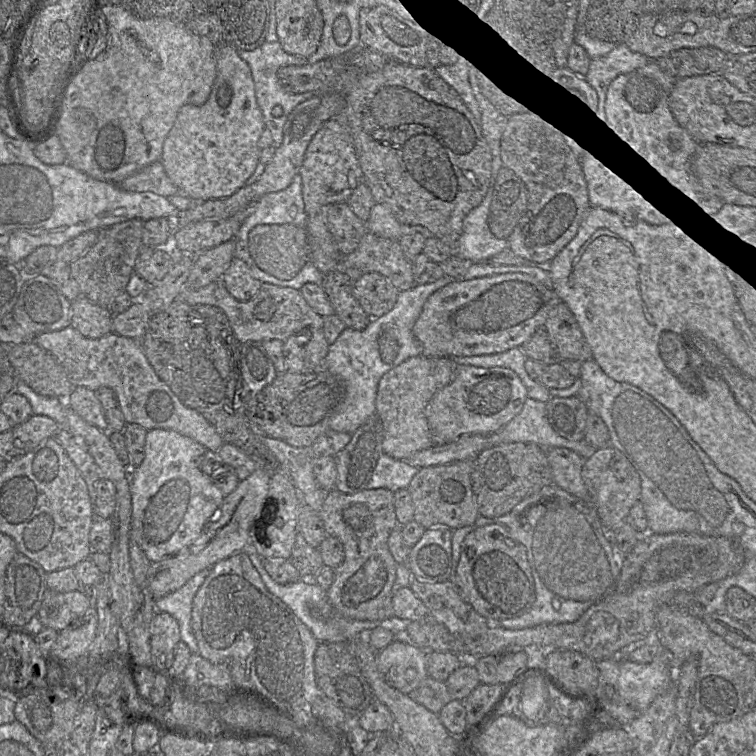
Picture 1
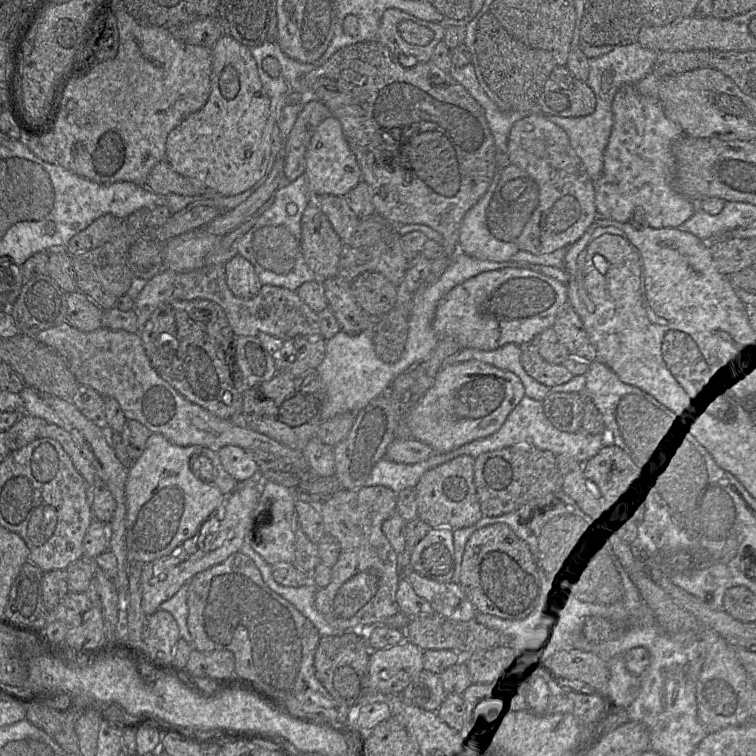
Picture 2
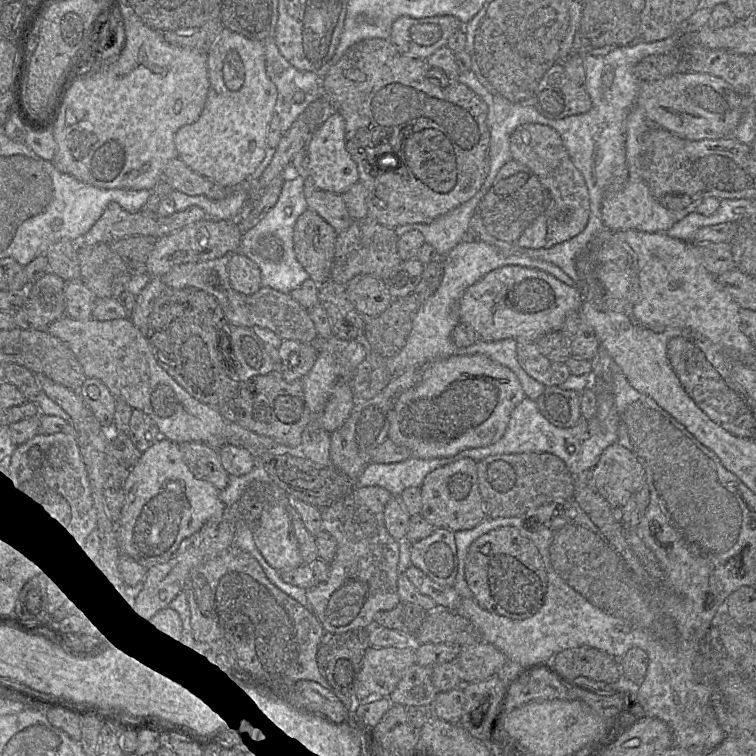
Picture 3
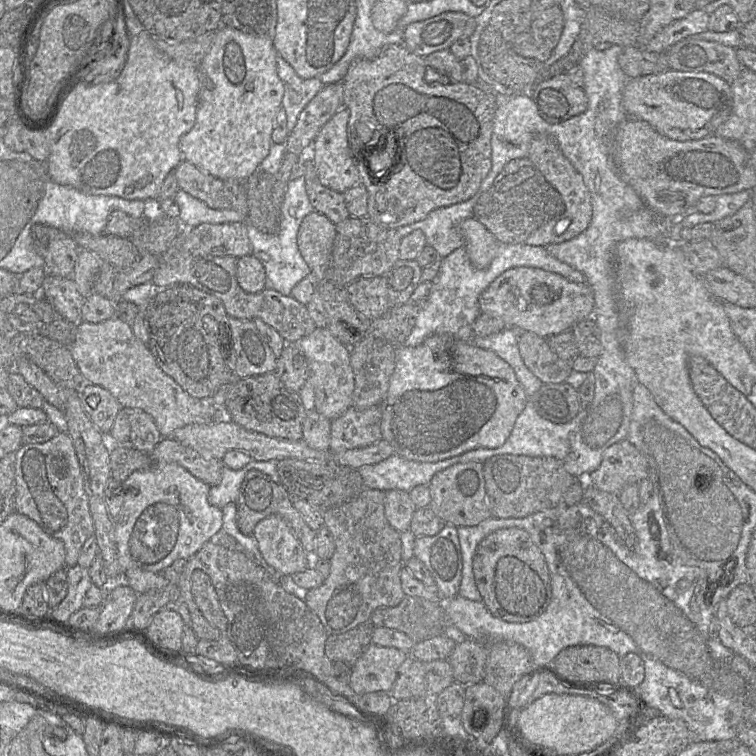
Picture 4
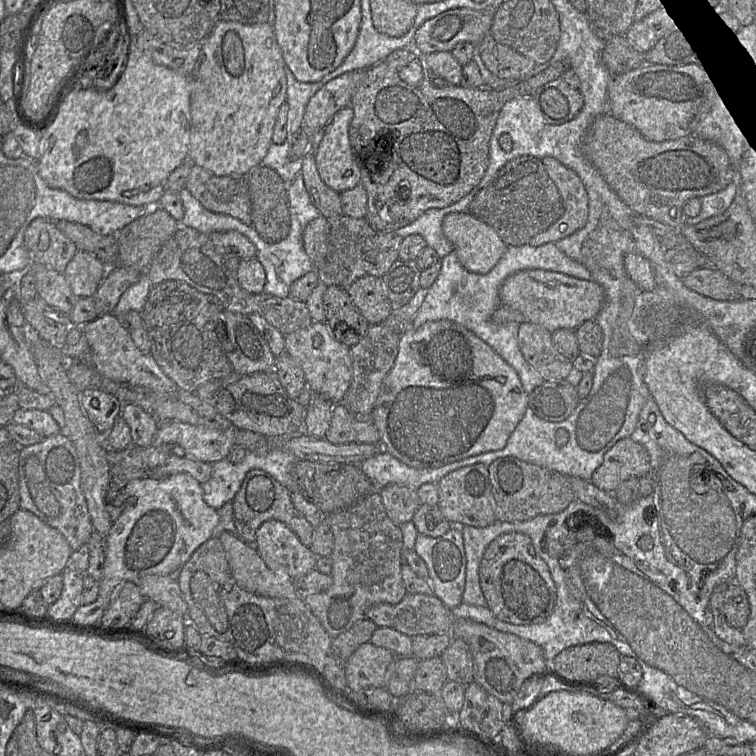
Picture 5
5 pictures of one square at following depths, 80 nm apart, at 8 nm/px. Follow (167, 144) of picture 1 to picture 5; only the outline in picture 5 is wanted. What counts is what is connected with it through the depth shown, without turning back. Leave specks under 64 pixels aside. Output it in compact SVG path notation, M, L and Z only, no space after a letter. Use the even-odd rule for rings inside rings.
M219 20L200 43L201 53L189 76L191 129L188 160L217 176L244 176L267 155L281 105L286 101L285 62L273 26Z

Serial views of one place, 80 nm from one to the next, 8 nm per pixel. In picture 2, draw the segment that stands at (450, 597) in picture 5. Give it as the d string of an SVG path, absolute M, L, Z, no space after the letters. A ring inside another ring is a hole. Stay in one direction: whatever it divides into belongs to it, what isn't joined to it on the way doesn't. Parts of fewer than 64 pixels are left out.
M431 528L410 553L410 568L439 583L452 582L455 570L453 530Z

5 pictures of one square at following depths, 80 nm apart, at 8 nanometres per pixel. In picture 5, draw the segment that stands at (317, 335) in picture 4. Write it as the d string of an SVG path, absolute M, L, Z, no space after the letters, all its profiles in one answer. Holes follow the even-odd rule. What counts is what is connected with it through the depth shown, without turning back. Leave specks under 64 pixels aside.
M313 322L310 326L285 336L285 353L301 366L306 385L313 394L319 394L332 404L342 403L353 374L351 348L337 341L324 322Z

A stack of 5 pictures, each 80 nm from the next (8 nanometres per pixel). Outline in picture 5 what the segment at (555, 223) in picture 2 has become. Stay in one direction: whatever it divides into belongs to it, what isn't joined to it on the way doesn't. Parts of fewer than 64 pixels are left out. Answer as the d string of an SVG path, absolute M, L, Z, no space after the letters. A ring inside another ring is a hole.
M553 157L543 158L542 163L560 193L563 215L533 236L527 243L531 246L555 243L573 234L586 225L589 216L589 196L577 173Z

